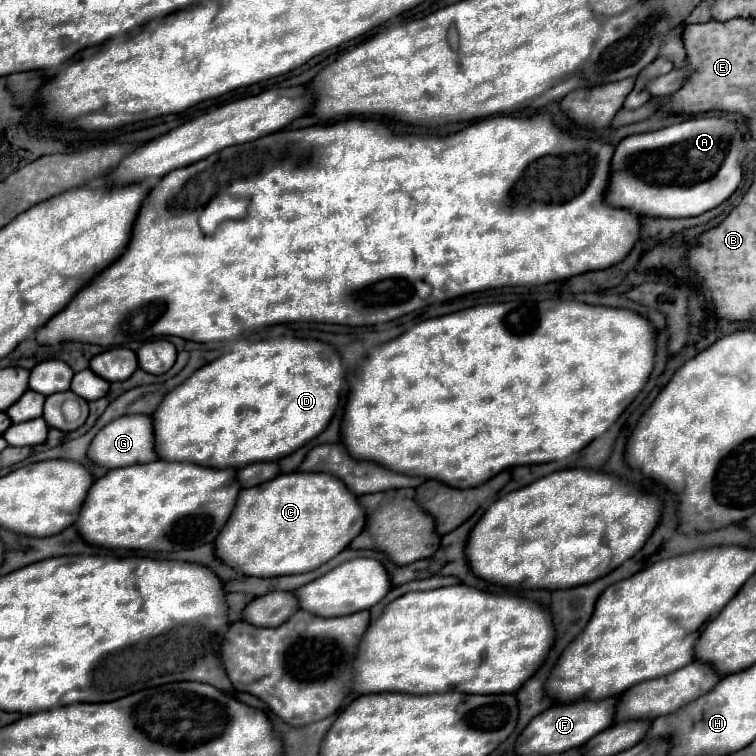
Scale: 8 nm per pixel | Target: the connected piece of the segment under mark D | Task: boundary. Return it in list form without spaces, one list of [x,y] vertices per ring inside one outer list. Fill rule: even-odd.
[[[295,337],[247,343],[197,369],[189,379],[163,397],[151,415],[155,449],[159,453],[157,459],[187,461],[213,469],[239,469],[247,463],[277,461],[315,439],[329,425],[339,403],[341,383],[341,357],[327,343]]]

